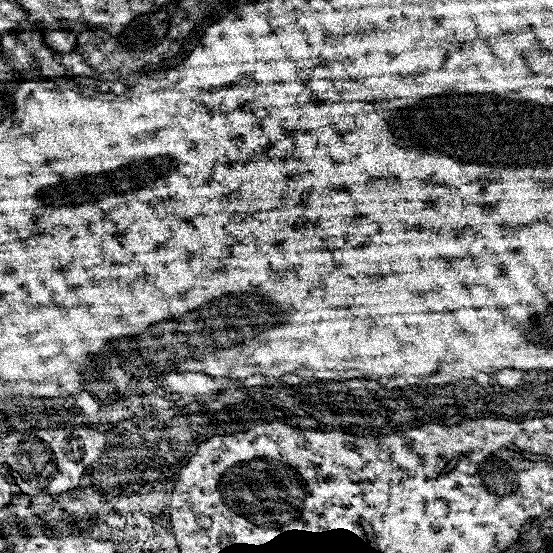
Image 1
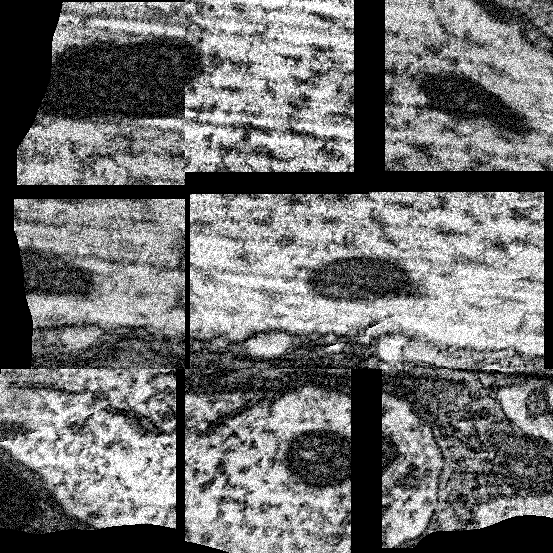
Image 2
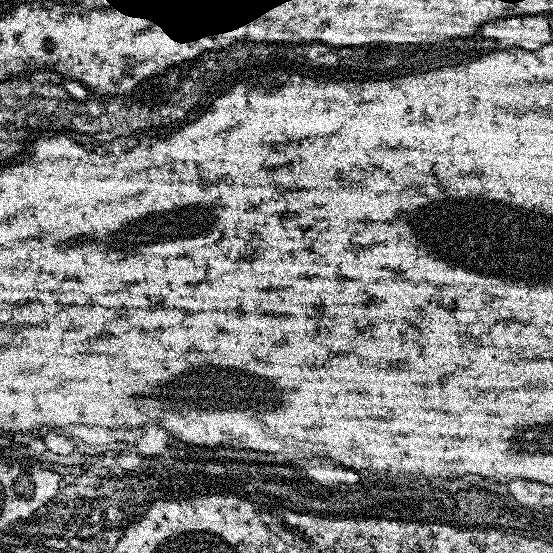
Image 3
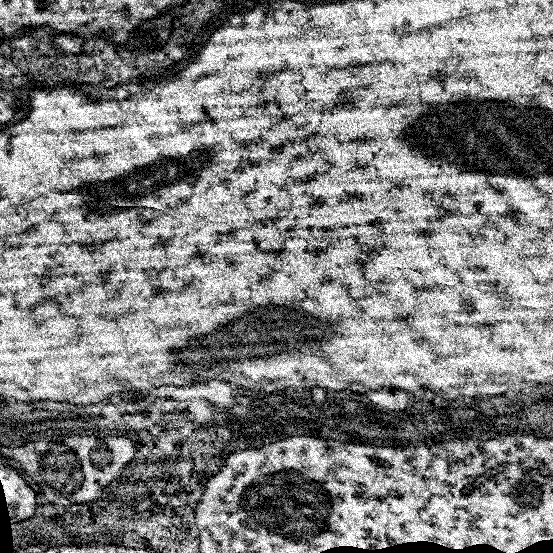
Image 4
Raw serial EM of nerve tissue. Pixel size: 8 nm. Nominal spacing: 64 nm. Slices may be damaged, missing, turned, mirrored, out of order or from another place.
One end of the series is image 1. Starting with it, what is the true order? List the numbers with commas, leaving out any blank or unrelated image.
1, 4, 3, 2

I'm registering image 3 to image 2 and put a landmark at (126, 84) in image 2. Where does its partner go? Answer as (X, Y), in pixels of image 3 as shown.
(525, 248)

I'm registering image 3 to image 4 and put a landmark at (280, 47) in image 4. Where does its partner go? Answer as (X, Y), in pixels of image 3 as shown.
(280, 119)

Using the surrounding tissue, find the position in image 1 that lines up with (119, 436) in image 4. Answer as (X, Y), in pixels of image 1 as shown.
(91, 424)

